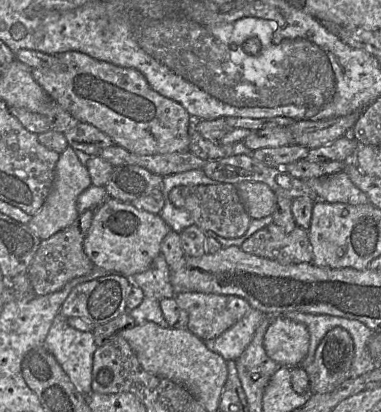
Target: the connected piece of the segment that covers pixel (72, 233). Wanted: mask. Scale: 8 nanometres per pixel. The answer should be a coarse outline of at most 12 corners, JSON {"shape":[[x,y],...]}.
{"shape":[[95,210],[41,240],[28,269],[43,296],[89,274],[83,242]]}

